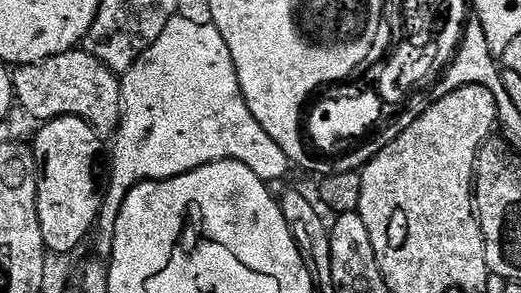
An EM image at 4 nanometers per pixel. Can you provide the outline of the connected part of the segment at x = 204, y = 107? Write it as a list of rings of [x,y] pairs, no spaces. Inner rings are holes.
[[[176,17],[132,69],[121,76],[122,121],[114,143],[114,176],[98,212],[96,239],[102,253],[114,246],[116,217],[126,194],[148,179],[171,179],[197,167],[233,159],[264,181],[282,179],[292,164],[252,117],[238,84],[232,53],[213,23],[196,25]]]

